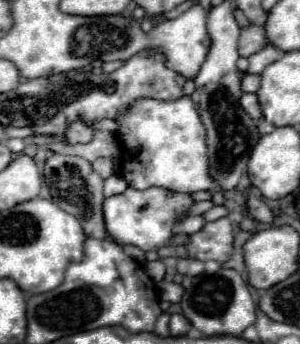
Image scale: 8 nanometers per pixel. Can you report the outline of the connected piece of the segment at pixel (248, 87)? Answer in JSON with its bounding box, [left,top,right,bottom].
[241,75,261,93]

